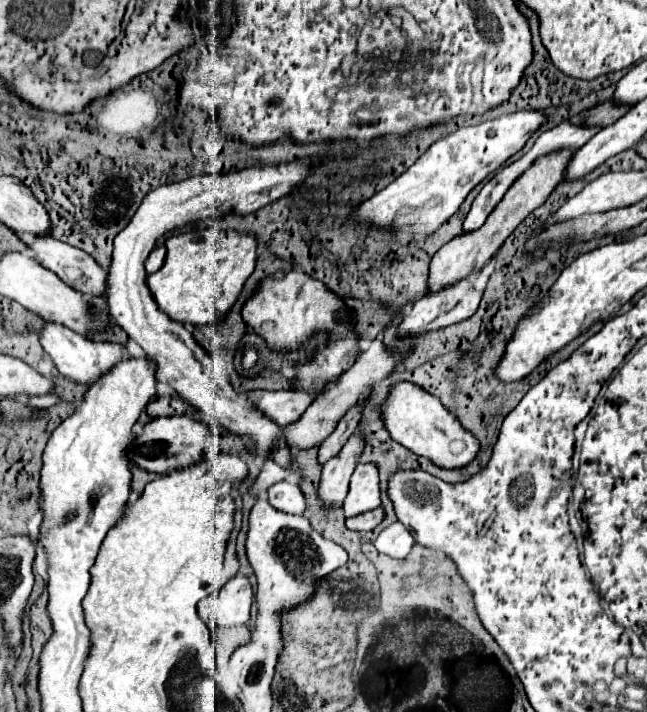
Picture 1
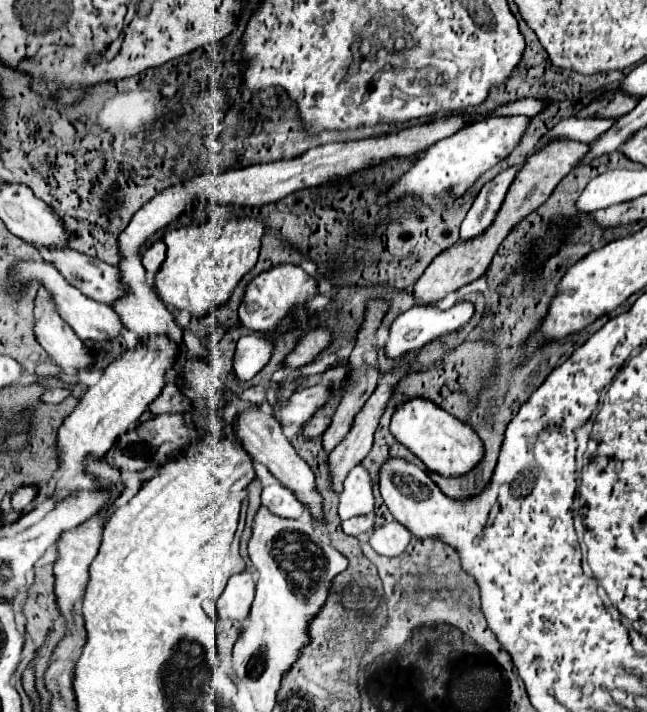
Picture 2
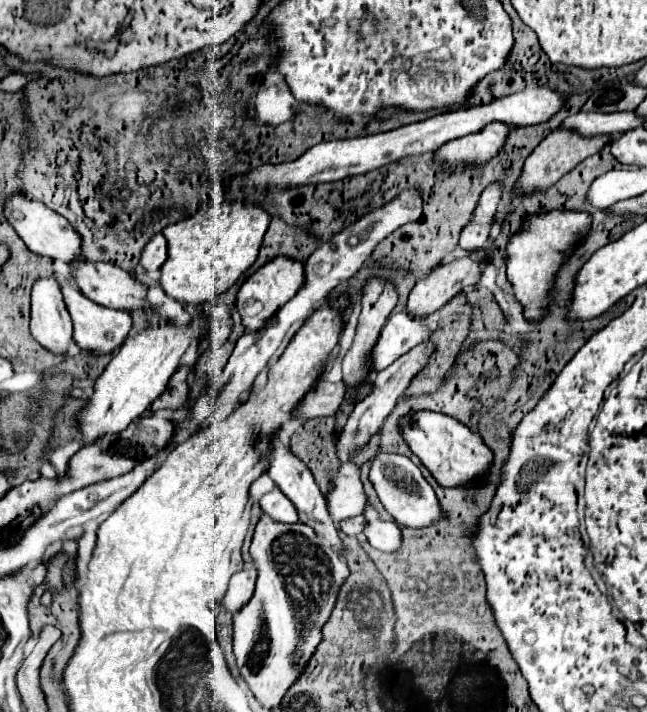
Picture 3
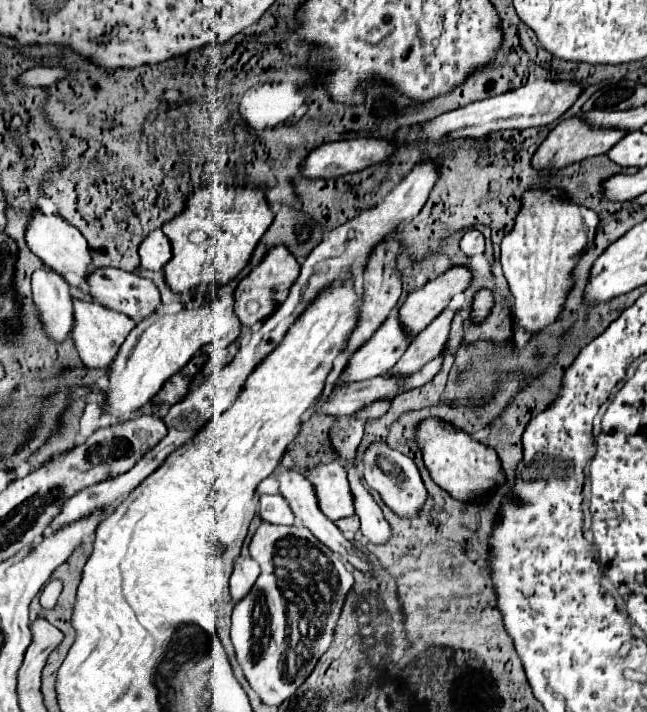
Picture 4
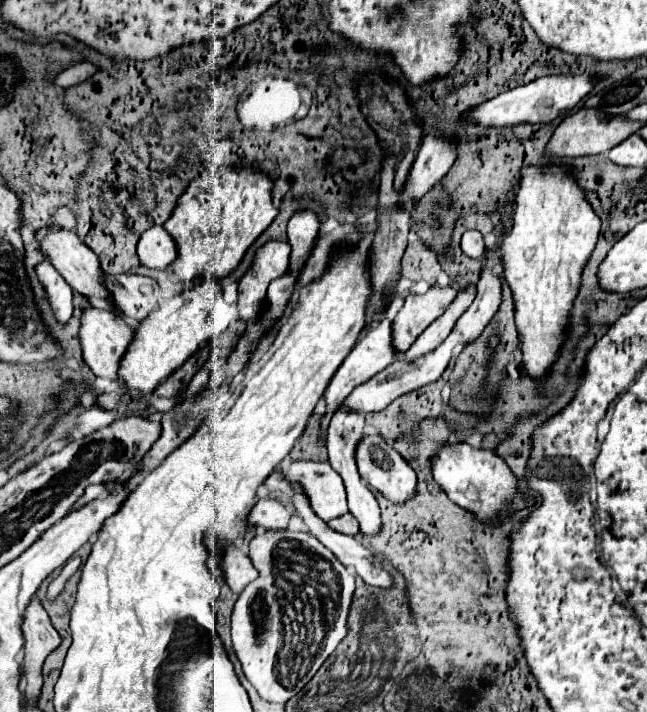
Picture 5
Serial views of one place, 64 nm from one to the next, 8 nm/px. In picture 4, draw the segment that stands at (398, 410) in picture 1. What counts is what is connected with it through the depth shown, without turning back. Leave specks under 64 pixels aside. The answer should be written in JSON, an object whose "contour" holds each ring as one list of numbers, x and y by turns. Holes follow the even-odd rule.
{"contour":[[430,416,422,420,416,428,416,444,422,452,424,466,428,468,432,480,458,500,474,500,490,492,496,484,504,482,500,472,500,460,494,448,476,442,468,432,456,428,452,422,446,422,438,416]]}

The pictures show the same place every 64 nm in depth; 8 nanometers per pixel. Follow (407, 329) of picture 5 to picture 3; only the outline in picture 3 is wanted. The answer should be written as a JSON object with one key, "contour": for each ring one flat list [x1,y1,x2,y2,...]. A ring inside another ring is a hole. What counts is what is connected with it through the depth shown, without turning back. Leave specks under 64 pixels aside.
{"contour":[[482,252,478,260,472,260,472,256,468,254,448,264,434,266,430,274,424,280,416,282,416,286,412,288,406,310,416,316,436,312,442,304,452,300,464,286,478,284,484,264,488,264,488,260]]}

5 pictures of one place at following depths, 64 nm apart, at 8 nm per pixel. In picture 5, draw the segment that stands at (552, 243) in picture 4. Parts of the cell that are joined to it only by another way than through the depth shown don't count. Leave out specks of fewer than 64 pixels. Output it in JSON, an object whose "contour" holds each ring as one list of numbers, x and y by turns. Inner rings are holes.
{"contour":[[524,168,514,224,502,240,504,278,514,296,516,328,522,336,522,364,530,376,542,376,564,342,564,326,580,288,580,272,596,246,600,218,580,196,566,168]]}

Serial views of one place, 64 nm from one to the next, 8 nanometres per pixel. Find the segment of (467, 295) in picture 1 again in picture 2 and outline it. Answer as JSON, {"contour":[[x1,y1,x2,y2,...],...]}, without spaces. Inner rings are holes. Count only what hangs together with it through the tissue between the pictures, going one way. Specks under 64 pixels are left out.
{"contour":[[456,300,454,306,452,308,446,308,446,310,442,310,438,304,414,304,410,310,406,310,404,314,400,314,392,322,390,336,388,336,388,342,386,342,386,354,388,354,388,358,402,356,406,350,420,348,426,342,430,342,430,340,434,340,434,338,438,338,442,334,448,334,452,330,458,330,472,316,474,316,474,304,470,300]]}

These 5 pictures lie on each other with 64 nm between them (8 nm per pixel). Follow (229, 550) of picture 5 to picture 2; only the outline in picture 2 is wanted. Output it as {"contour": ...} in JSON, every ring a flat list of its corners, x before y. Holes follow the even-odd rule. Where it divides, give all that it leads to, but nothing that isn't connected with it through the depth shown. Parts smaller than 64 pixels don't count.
{"contour":[[250,572,234,574,236,588,228,588,220,598,220,618,242,622,248,618,250,604,254,600,254,576]]}

